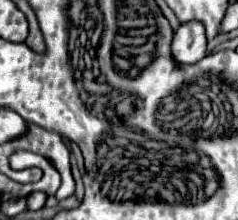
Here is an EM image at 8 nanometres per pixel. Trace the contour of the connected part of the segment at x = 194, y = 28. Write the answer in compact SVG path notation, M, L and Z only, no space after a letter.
M187 22L179 26L179 30L173 34L171 56L181 66L199 62L207 54L205 48L207 48L207 40L201 22Z

